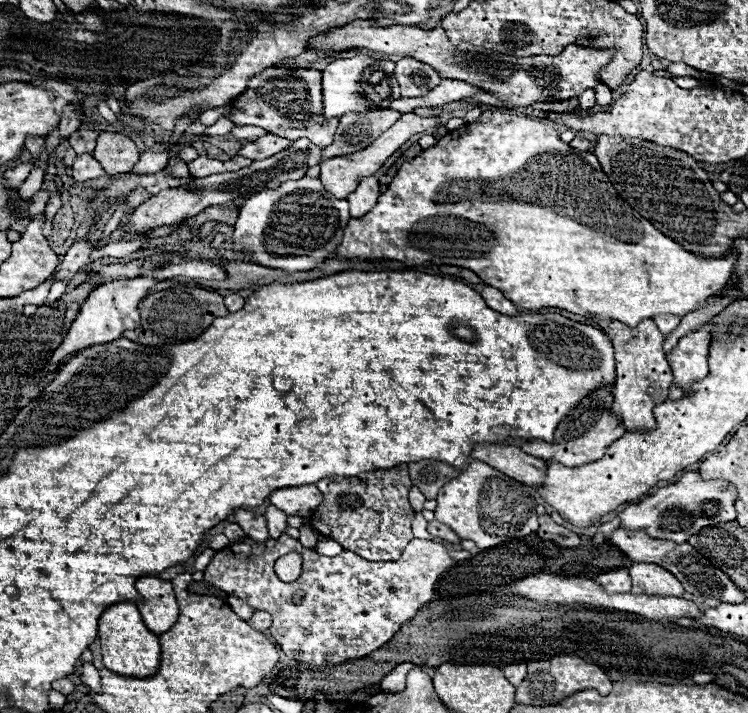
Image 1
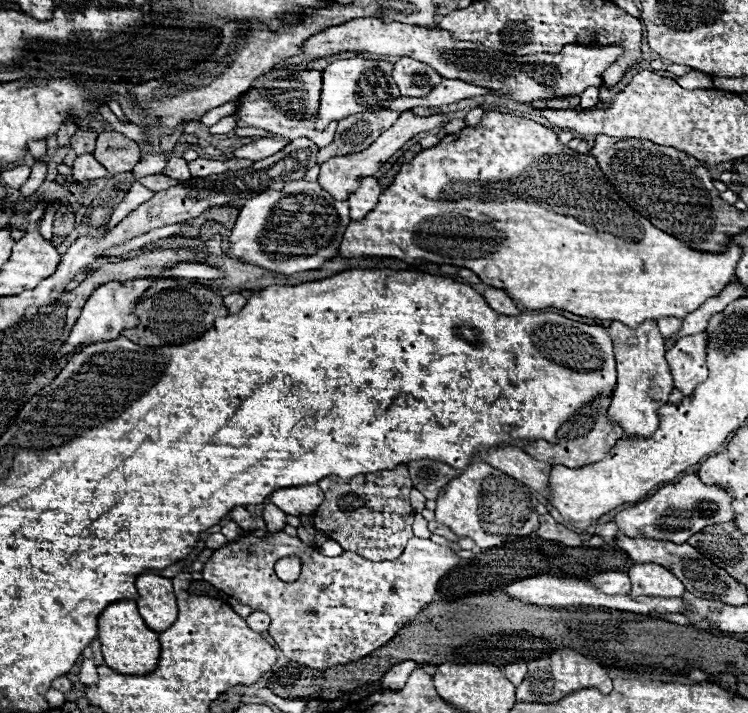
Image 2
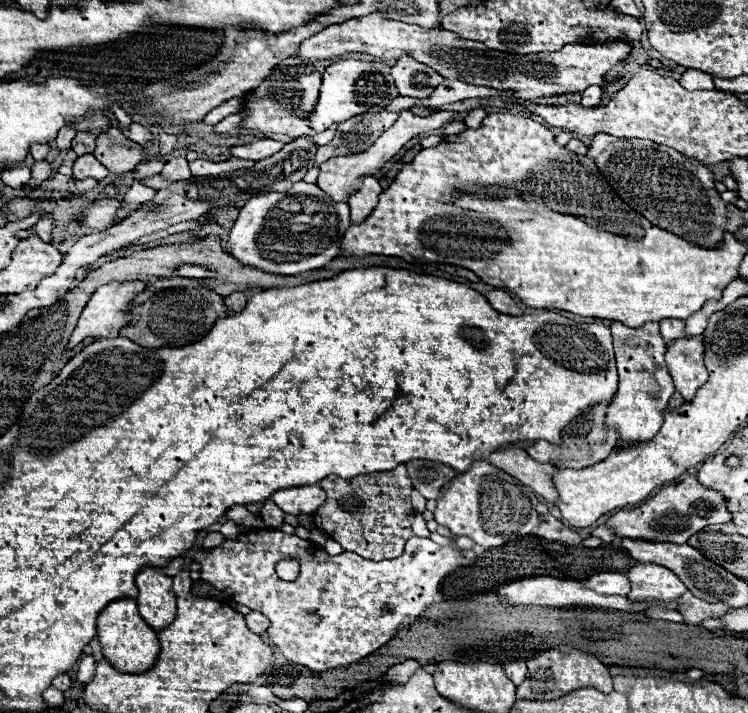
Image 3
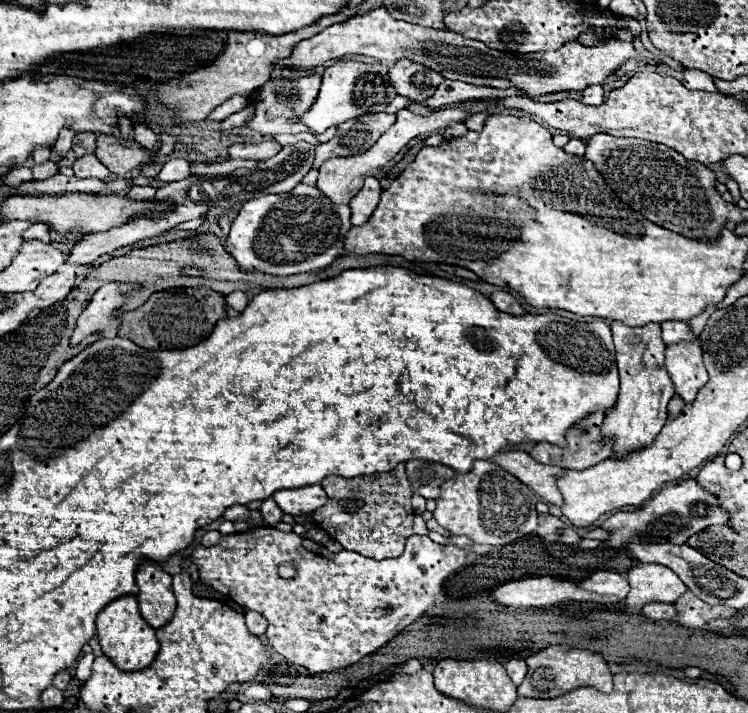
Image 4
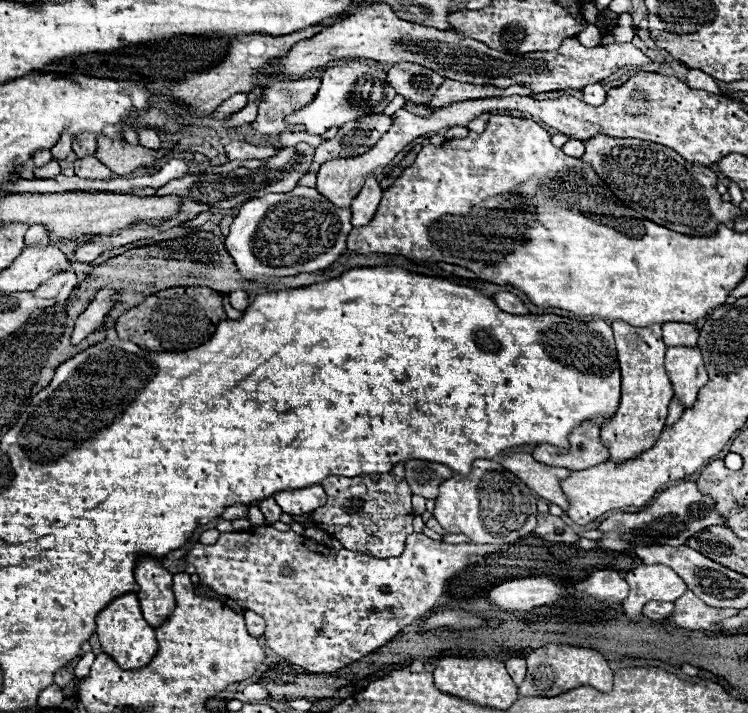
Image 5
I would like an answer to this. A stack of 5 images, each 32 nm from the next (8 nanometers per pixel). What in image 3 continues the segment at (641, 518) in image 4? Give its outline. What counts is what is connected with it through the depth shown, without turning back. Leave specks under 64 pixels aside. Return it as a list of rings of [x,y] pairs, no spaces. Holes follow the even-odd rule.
[[[686,476],[680,484],[662,488],[656,496],[642,502],[632,510],[620,510],[606,524],[616,528],[614,544],[620,544],[622,538],[646,538],[652,542],[674,542],[684,544],[690,536],[700,532],[710,524],[724,524],[732,520],[732,512],[726,506],[726,496],[706,488],[698,482],[696,476]]]

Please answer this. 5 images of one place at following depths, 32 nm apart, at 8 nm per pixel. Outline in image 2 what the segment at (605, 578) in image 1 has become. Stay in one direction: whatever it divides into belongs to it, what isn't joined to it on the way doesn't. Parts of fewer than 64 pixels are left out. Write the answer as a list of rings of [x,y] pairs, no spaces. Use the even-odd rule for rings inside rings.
[[[604,572],[590,580],[598,590],[604,590],[604,594],[628,594],[630,592],[630,578],[626,572]]]

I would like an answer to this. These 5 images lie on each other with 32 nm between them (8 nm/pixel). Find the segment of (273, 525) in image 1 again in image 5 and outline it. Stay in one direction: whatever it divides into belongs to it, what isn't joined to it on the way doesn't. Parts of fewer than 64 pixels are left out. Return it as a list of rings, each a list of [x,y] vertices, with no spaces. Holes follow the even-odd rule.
[[[274,498],[262,500],[262,502],[260,502],[260,512],[264,514],[266,524],[274,524],[274,522],[278,522],[280,516],[282,516],[282,510],[280,510],[280,506],[274,502]]]

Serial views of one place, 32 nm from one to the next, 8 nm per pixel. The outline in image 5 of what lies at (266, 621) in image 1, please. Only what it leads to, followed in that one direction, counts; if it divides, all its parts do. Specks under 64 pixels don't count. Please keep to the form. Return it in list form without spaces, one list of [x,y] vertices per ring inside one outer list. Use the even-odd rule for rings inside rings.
[[[246,612],[246,614],[244,614],[244,618],[246,618],[248,632],[250,632],[252,636],[260,638],[260,636],[264,634],[264,630],[266,630],[266,622],[264,622],[264,618],[262,618],[262,616],[258,616],[256,612]]]

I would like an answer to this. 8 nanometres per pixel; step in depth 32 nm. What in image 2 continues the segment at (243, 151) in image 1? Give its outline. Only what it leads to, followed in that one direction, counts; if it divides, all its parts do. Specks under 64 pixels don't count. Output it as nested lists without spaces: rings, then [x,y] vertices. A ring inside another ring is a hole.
[[[258,138],[256,142],[250,142],[242,148],[238,148],[234,152],[234,156],[256,162],[258,158],[268,158],[270,154],[276,154],[278,150],[282,150],[282,146],[288,146],[288,144],[290,142],[286,138]]]

